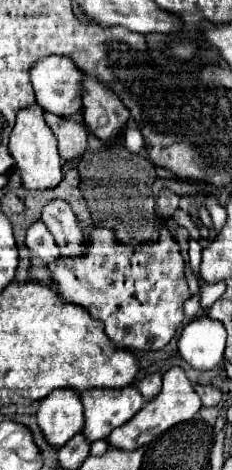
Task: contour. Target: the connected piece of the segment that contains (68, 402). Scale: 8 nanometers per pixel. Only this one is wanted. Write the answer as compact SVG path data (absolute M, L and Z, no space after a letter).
M53 391L41 401L35 419L47 443L59 449L83 427L81 399L75 391Z

